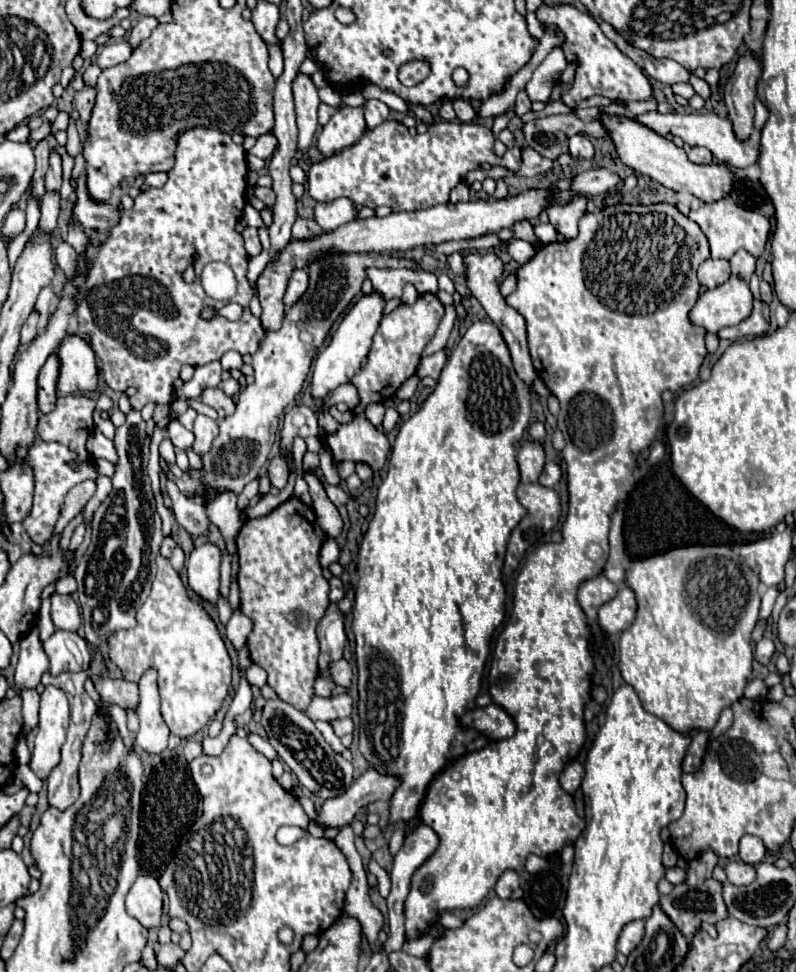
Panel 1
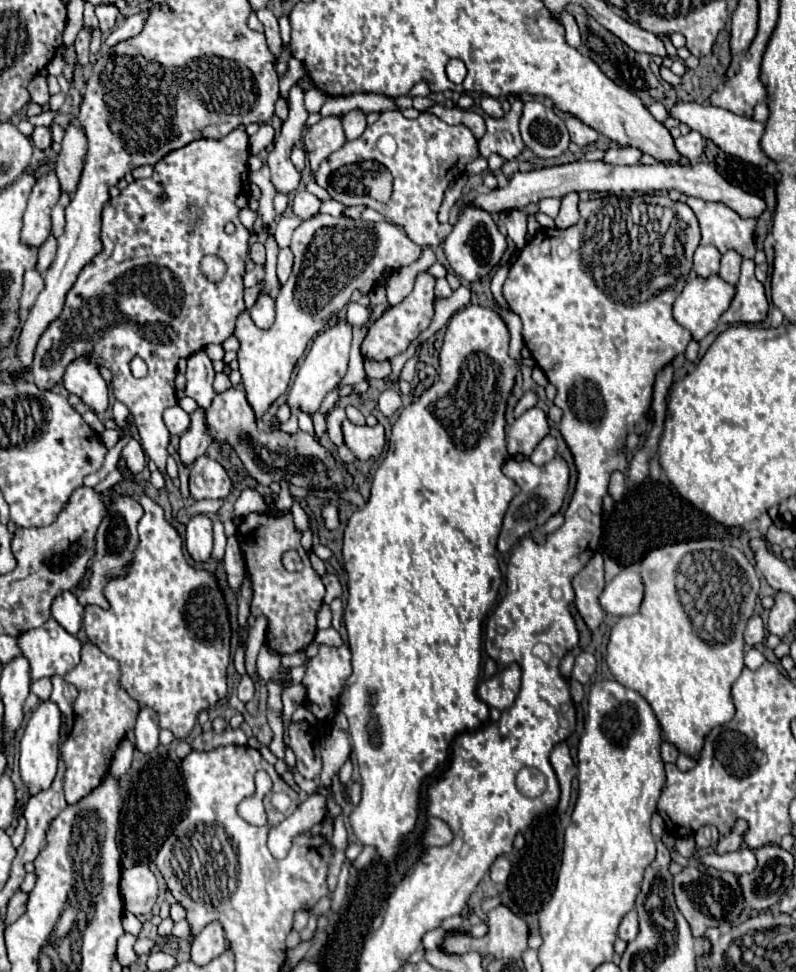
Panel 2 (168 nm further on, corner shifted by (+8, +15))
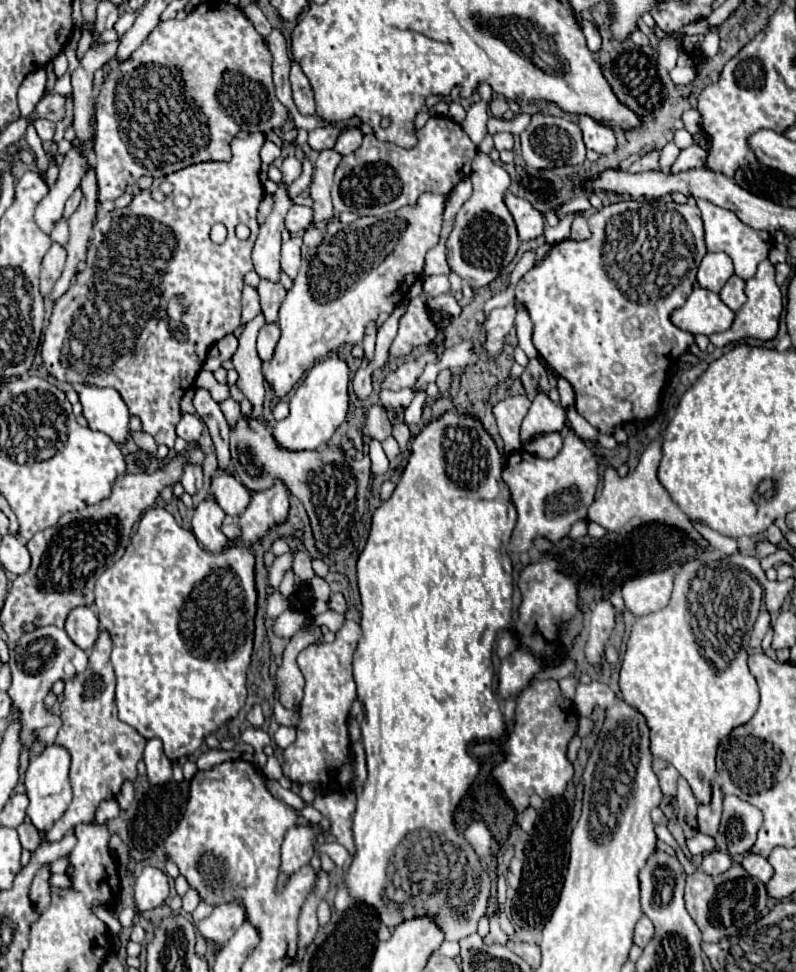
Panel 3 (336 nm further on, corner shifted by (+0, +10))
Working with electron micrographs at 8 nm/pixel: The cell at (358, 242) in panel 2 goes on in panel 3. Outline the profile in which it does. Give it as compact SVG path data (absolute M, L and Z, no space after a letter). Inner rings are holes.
M424 193L418 199L416 209L404 207L396 213L384 215L382 219L360 217L354 223L330 223L326 229L308 229L304 233L302 267L280 307L278 323L282 329L282 337L272 359L262 361L262 377L272 387L272 393L276 397L284 399L304 375L304 371L308 371L318 361L318 357L326 357L330 351L336 351L346 343L362 343L364 327L374 321L382 309L392 311L400 303L414 279L422 273L426 251L438 243L444 205L446 197Z

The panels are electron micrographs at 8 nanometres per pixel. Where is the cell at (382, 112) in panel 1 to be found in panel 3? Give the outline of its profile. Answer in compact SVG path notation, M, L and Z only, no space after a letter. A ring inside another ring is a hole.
M358 127L348 129L348 131L344 131L344 133L338 137L334 149L336 149L338 153L342 153L342 155L348 155L348 153L356 151L356 149L362 145L362 139L364 139L364 133L362 133Z

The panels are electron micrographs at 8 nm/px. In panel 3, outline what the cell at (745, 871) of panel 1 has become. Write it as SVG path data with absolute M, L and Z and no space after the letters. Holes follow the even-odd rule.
M746 853L740 859L740 865L746 869L746 873L750 873L752 877L758 877L762 883L766 883L772 877L772 873L774 873L770 863L764 857L756 855L756 853Z

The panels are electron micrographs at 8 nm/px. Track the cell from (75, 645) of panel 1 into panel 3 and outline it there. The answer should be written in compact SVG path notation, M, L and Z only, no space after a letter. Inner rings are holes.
M54 625L34 629L24 635L20 641L10 643L10 667L12 667L12 687L8 689L12 697L12 705L22 711L22 743L30 751L30 757L38 755L44 747L52 745L58 729L62 727L62 719L46 713L44 697L52 689L52 685L60 679L70 679L78 671L86 669L88 655L80 647L72 643L64 629Z

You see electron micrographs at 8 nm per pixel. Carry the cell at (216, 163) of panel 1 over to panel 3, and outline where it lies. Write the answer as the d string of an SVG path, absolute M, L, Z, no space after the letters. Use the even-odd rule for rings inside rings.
M262 133L234 139L230 161L204 161L166 175L164 179L174 185L174 191L164 203L154 201L150 189L146 189L128 207L112 209L104 217L98 217L88 247L86 269L76 275L72 287L56 301L50 325L44 331L40 353L52 377L68 383L114 387L128 405L128 411L140 417L142 431L168 449L174 447L174 427L182 417L180 399L202 369L208 349L222 337L232 335L242 323L240 299L244 275L254 269L250 255L258 235L256 211L264 195L258 179L262 143ZM216 223L224 223L228 229L222 245L210 239L210 229ZM238 223L250 227L252 235L248 241L236 239L234 227Z

